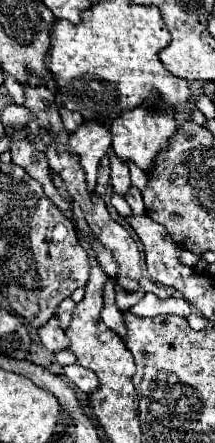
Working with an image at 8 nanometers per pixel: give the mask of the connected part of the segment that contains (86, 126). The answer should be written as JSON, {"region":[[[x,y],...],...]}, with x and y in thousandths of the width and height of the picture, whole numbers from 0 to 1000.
{"region":[[[395,273],[358,296],[321,309],[330,345],[367,350],[377,377],[405,400],[405,422],[423,436],[442,436],[442,404],[451,404],[451,372],[460,359],[507,341],[516,332],[516,300],[488,282],[442,273]]]}

